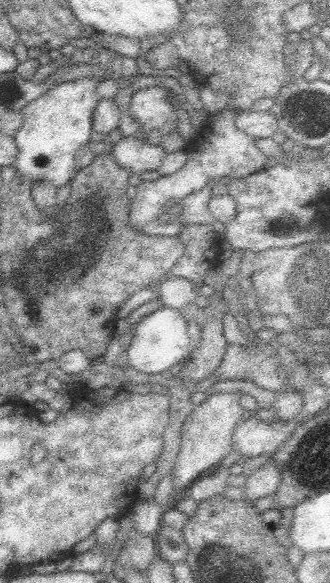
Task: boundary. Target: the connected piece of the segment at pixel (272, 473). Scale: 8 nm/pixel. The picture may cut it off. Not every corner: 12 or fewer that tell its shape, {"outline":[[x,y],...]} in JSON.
{"outline":[[271,457],[246,477],[242,498],[255,502],[279,487],[279,466]]}

